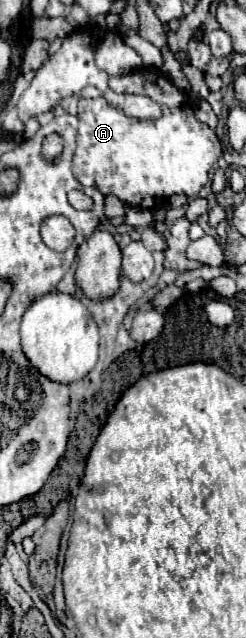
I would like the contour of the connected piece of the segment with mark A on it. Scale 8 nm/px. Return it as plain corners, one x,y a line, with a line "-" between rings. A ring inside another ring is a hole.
136,69
126,75
118,75
110,79
110,89
116,93
140,93
156,99
162,107
162,117
156,121
138,121
122,115
114,107
106,103
106,99
80,99
78,101
78,147
74,153
74,177
84,187
98,187
104,195
114,195
122,203
140,207
140,209
156,209
160,201
182,193
186,197
198,195
198,191
210,181
210,171
222,157
222,143
216,131
202,123
196,113
194,105
190,103
188,95
174,87
174,83
156,69

